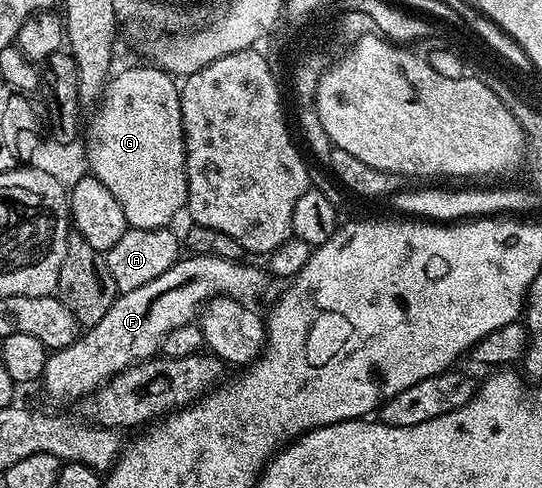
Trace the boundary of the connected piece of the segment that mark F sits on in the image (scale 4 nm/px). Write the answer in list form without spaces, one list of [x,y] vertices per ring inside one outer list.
[[[187,255],[169,267],[165,275],[157,275],[157,279],[145,283],[145,287],[119,293],[101,323],[90,326],[69,347],[54,350],[48,356],[41,378],[44,391],[55,401],[82,399],[138,361],[156,356],[164,348],[167,336],[174,329],[191,325],[203,306],[215,297],[231,297],[244,303],[261,300],[270,291],[272,278],[266,268],[247,264]]]

